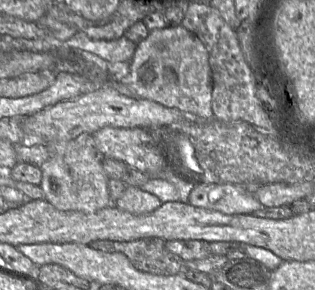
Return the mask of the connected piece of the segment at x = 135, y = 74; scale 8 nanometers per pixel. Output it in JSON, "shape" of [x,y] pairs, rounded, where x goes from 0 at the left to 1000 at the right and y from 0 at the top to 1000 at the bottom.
{"shape":[[[578,86],[476,107],[473,121],[435,152],[410,214],[410,255],[378,297],[432,334],[565,376],[590,407],[625,407],[635,417],[679,410],[673,245],[660,176],[619,117]]]}

